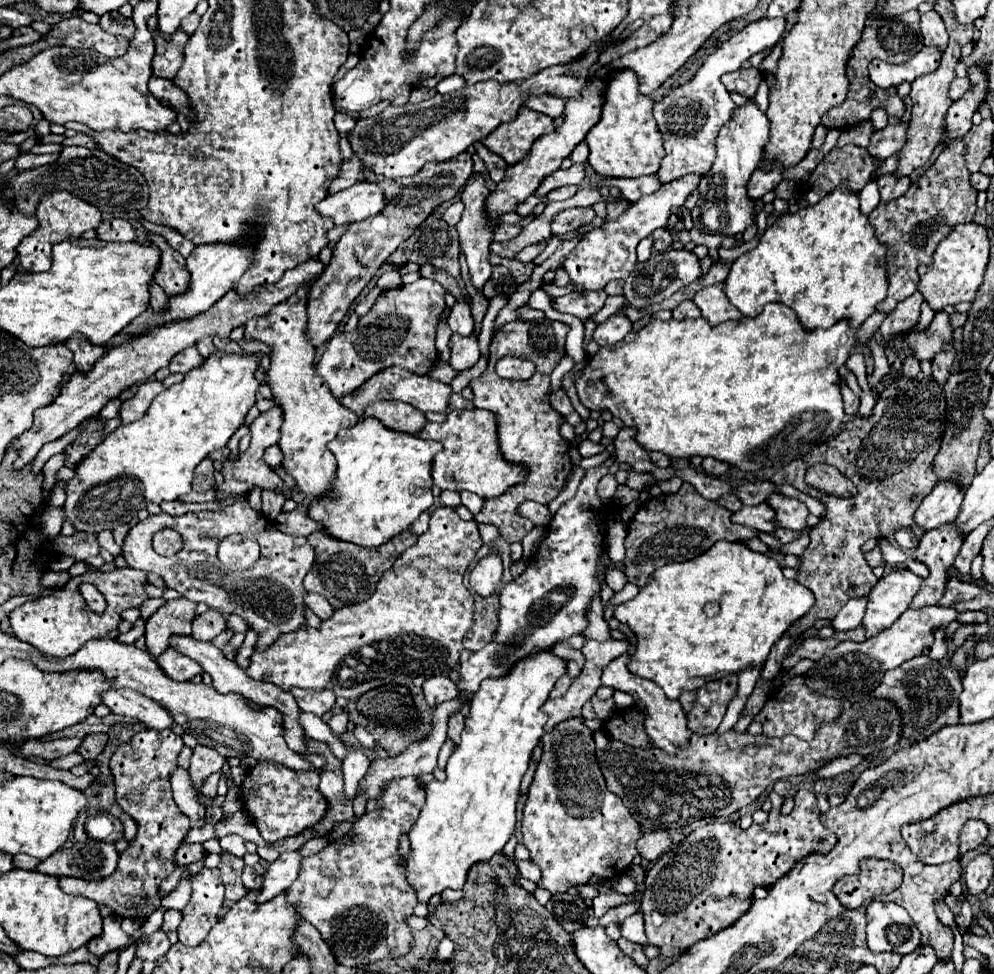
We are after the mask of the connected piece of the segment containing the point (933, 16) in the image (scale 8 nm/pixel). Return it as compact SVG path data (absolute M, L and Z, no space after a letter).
M935 10L921 16L921 34L923 34L923 42L927 46L939 46L943 50L947 48L949 36L947 36L941 16Z

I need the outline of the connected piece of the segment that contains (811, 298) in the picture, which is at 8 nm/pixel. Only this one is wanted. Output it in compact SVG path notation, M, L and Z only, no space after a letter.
M843 180L815 206L779 216L777 222L765 230L757 248L745 252L731 264L725 280L725 294L743 316L751 318L757 316L767 302L783 302L797 312L805 328L833 326L843 318L861 326L875 312L875 304L879 304L887 294L887 268L883 264L885 252L887 248L875 240L875 228L871 228L869 218L859 210L857 192L851 192L847 180Z

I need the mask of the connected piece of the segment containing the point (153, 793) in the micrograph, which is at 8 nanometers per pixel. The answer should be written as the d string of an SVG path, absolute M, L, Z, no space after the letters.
M143 730L115 750L111 772L117 786L117 804L137 822L139 832L127 852L119 854L119 864L111 876L103 880L61 878L59 886L65 892L83 894L97 904L111 906L119 918L133 918L139 922L161 908L159 884L177 868L175 852L191 830L191 820L177 808L169 784L171 774L179 768L177 756L181 748L183 740L173 734L173 730Z

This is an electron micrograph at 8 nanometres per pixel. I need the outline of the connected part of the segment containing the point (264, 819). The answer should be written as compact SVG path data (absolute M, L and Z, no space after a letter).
M257 762L257 766L247 772L241 786L241 798L267 842L295 836L305 828L315 826L325 816L327 800L319 794L319 781L320 774L315 770L295 772L271 762Z

